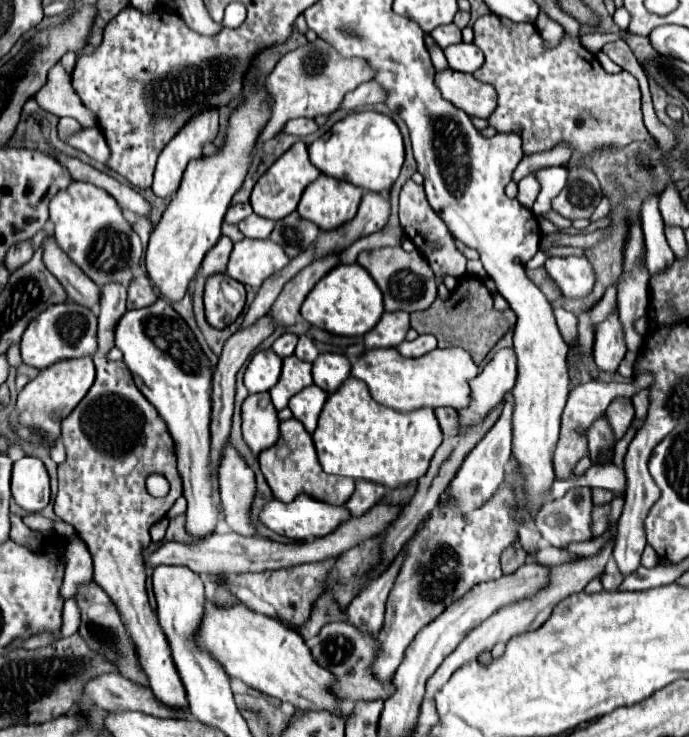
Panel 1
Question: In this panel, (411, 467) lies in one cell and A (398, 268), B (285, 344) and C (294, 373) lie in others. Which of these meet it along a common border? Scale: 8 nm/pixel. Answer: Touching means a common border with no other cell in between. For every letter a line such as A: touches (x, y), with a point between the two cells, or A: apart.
A: apart
B: apart
C: apart

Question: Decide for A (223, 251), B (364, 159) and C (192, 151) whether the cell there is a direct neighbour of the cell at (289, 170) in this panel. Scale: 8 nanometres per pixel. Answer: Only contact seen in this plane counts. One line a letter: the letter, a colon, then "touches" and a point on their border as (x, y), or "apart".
A: apart
B: touches (311, 161)
C: apart

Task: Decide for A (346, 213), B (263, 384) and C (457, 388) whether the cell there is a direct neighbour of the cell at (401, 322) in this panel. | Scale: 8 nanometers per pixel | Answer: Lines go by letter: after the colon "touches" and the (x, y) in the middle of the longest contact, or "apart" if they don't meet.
A: apart
B: apart
C: touches (380, 347)

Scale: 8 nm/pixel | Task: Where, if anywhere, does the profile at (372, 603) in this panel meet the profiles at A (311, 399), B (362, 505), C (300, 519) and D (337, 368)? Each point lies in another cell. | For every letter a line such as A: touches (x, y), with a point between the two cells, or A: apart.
A: apart
B: apart
C: apart
D: apart

